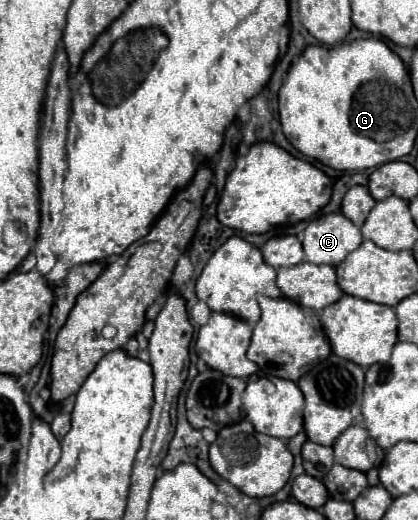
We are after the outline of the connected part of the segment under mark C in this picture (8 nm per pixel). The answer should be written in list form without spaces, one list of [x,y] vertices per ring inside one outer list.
[[[339,211],[313,219],[303,231],[305,259],[315,265],[339,265],[361,243],[363,235],[359,227]]]

